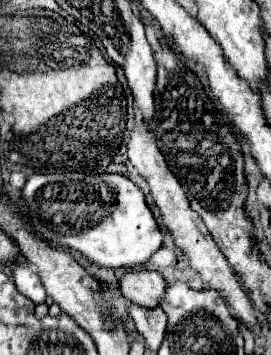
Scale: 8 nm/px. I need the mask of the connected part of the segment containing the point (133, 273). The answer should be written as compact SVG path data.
M132 268L118 280L118 288L122 296L130 302L144 308L154 308L164 296L166 280L158 272L146 268Z

